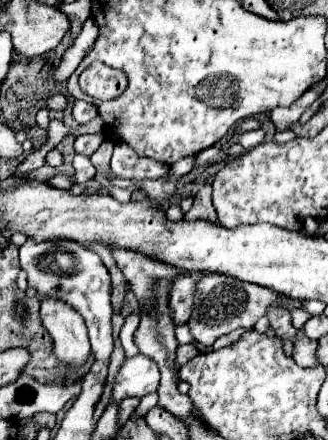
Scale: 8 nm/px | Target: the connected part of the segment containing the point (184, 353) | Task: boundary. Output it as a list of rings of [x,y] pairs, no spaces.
[[[190,342],[184,345],[179,345],[177,348],[177,358],[175,358],[175,364],[181,368],[183,364],[181,362],[187,362],[199,354],[196,342]]]

